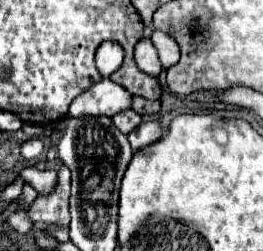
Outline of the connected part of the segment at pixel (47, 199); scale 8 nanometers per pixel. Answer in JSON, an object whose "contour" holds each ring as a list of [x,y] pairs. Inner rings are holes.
{"contour":[[[65,165],[58,170],[58,186],[54,194],[50,196],[38,196],[34,204],[30,206],[28,214],[32,222],[44,222],[44,224],[70,224],[70,212],[68,212],[68,198],[71,191],[71,171]]]}

